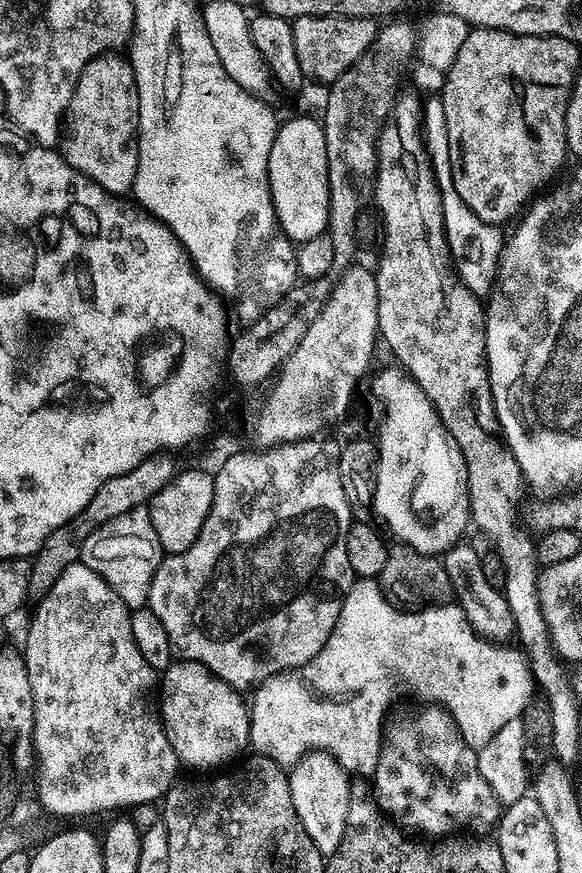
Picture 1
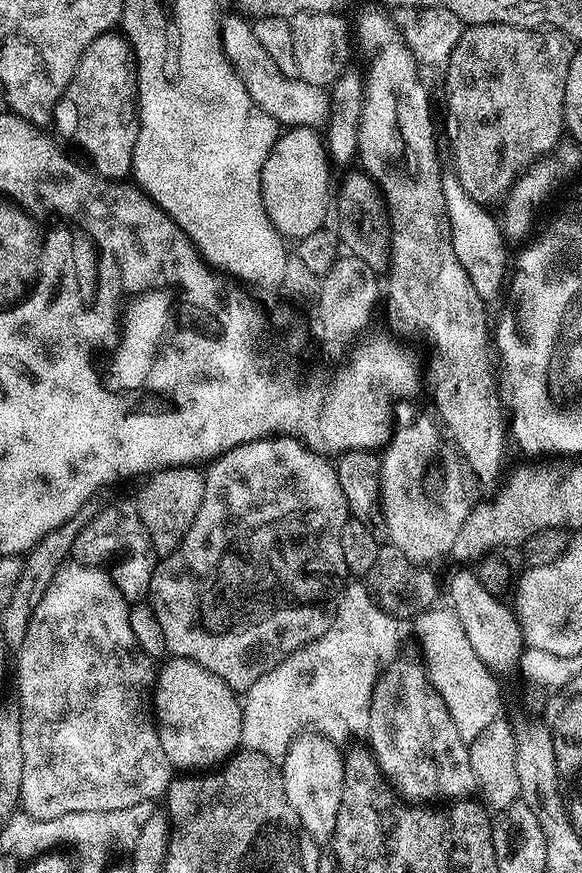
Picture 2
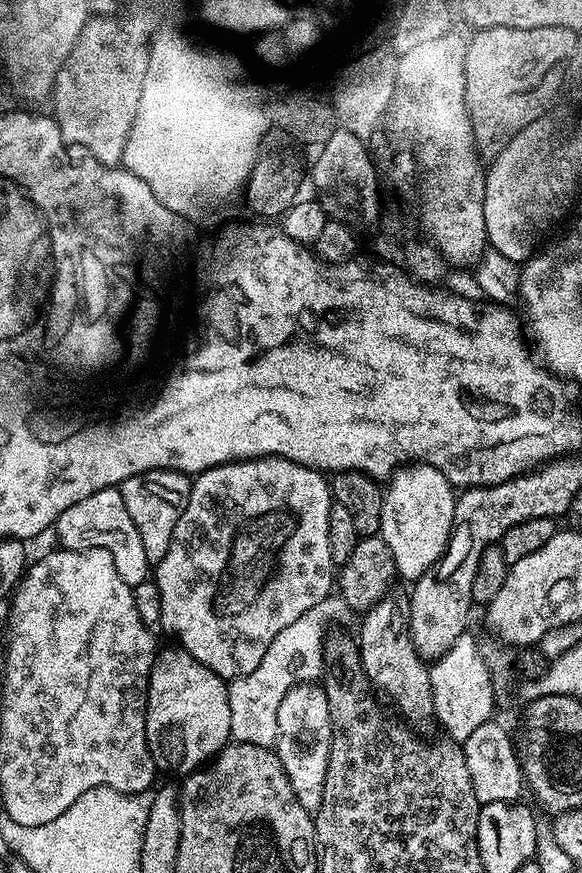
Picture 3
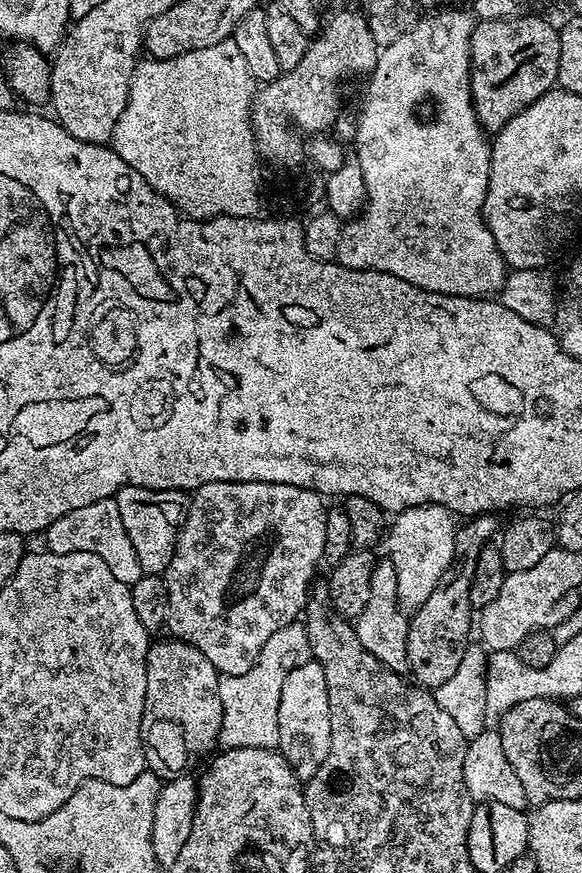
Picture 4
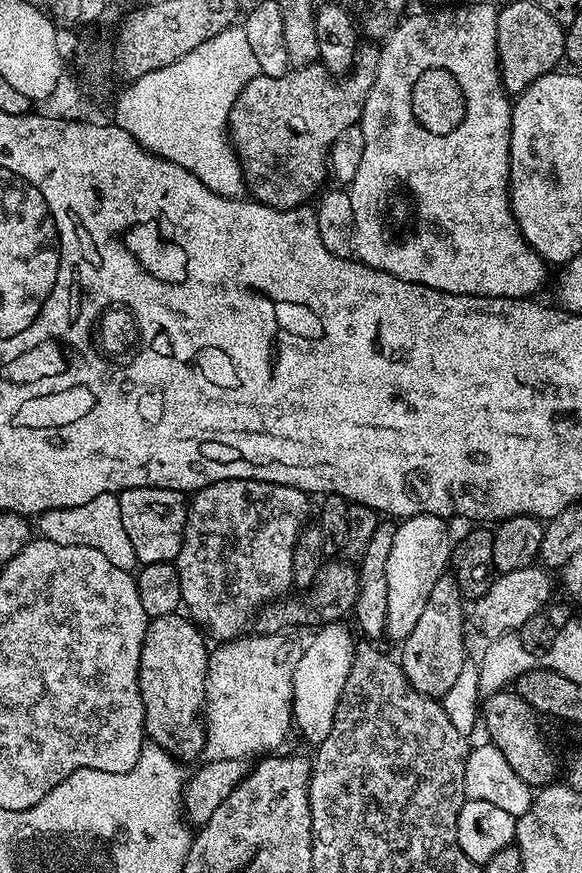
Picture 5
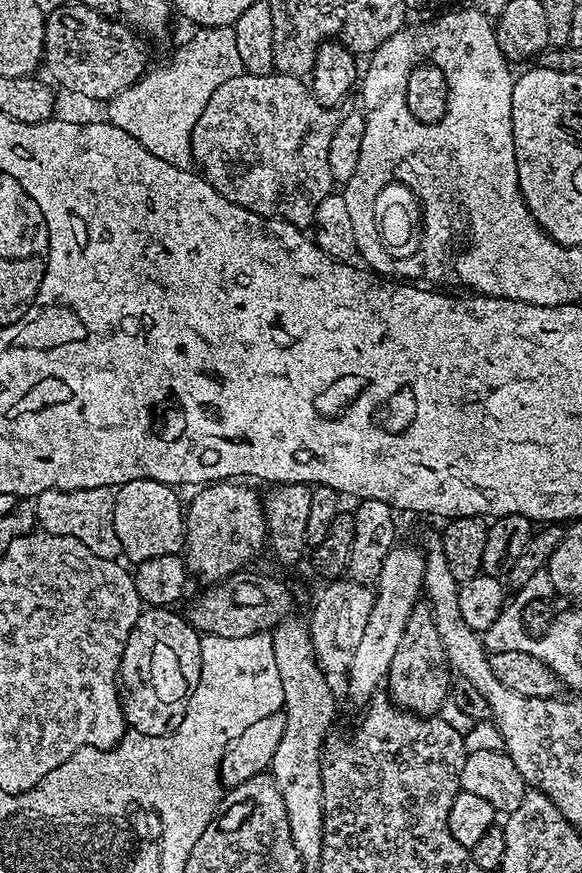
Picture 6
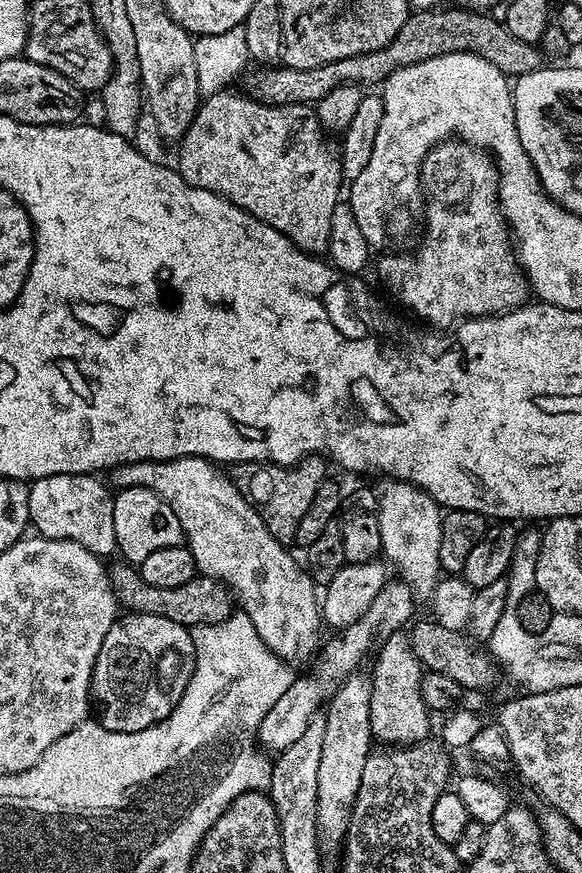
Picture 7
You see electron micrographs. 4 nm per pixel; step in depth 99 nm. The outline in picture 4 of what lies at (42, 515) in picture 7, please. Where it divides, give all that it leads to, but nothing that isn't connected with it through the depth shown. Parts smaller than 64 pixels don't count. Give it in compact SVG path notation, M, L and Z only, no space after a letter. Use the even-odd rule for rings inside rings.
M112 498L90 502L90 506L78 506L78 510L70 510L70 514L62 514L43 533L47 551L54 554L70 554L68 548L77 548L79 552L85 552L88 548L96 548L94 554L102 558L114 570L114 578L126 585L134 585L140 581L141 570L138 562L138 554L134 554L134 548L126 530L122 526L122 518L118 514L118 508L112 508ZM88 512L104 512L104 516L88 516ZM112 512L112 516L108 516ZM84 516L88 516L88 532L84 532L84 540L80 540L80 532L72 536L72 528L80 528L84 524Z

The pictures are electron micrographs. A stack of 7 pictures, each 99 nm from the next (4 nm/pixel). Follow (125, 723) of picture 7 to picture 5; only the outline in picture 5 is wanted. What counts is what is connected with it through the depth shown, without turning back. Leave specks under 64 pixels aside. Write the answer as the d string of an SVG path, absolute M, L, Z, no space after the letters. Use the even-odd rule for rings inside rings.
M165 614L149 623L140 655L140 693L145 733L151 743L179 754L185 761L194 759L206 748L206 725L200 715L204 706L210 648L204 645L204 640L205 633L187 615Z

